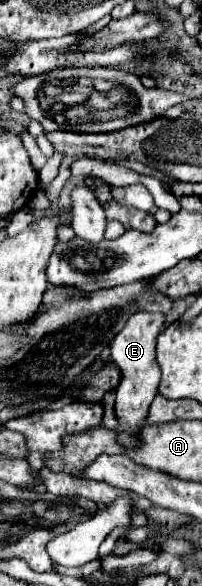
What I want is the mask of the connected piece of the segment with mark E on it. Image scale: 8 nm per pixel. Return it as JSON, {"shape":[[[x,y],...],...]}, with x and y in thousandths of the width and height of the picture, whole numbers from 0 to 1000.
{"shape":[[[668,532],[639,546],[629,556],[569,573],[550,587],[550,611],[559,618],[599,628],[599,655],[579,662],[579,683],[569,683],[569,703],[599,720],[589,727],[589,754],[629,765],[658,765],[688,758],[678,737],[698,727],[718,727],[728,700],[777,676],[777,659],[797,648],[797,628],[777,625],[767,614],[767,587],[777,573],[797,570],[817,539],[807,536],[757,536],[757,532]]]}

